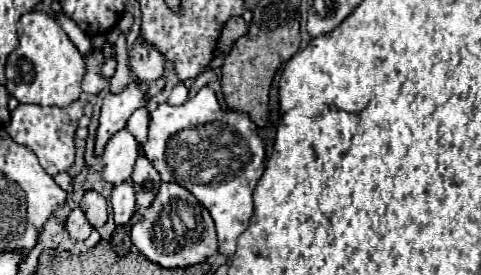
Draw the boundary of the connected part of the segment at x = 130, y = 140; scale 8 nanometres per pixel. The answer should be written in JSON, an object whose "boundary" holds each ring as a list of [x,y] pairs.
{"boundary":[[[128,129],[118,131],[104,147],[102,153],[102,175],[112,185],[118,185],[122,181],[128,181],[132,175],[134,161],[138,157],[138,143],[134,135]]]}

